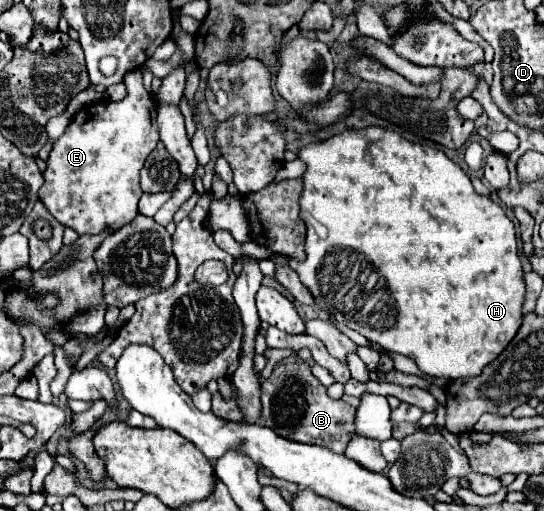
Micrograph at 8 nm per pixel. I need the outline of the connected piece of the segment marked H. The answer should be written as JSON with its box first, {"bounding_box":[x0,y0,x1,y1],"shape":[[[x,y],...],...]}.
{"bounding_box":[290,126,524,380],"shape":[[[366,126],[360,130],[344,130],[322,142],[304,146],[298,152],[298,158],[306,164],[306,172],[302,176],[304,194],[300,196],[300,218],[304,220],[308,234],[306,234],[306,260],[298,262],[290,259],[290,266],[298,272],[300,282],[312,292],[318,306],[332,312],[336,322],[356,330],[358,334],[380,344],[382,348],[412,358],[418,364],[418,368],[430,376],[444,380],[478,376],[482,368],[508,346],[508,342],[514,338],[514,334],[522,324],[520,310],[524,302],[522,264],[518,258],[514,224],[504,214],[504,210],[490,198],[476,194],[468,174],[458,164],[454,164],[442,150],[410,142],[390,128]]]}

